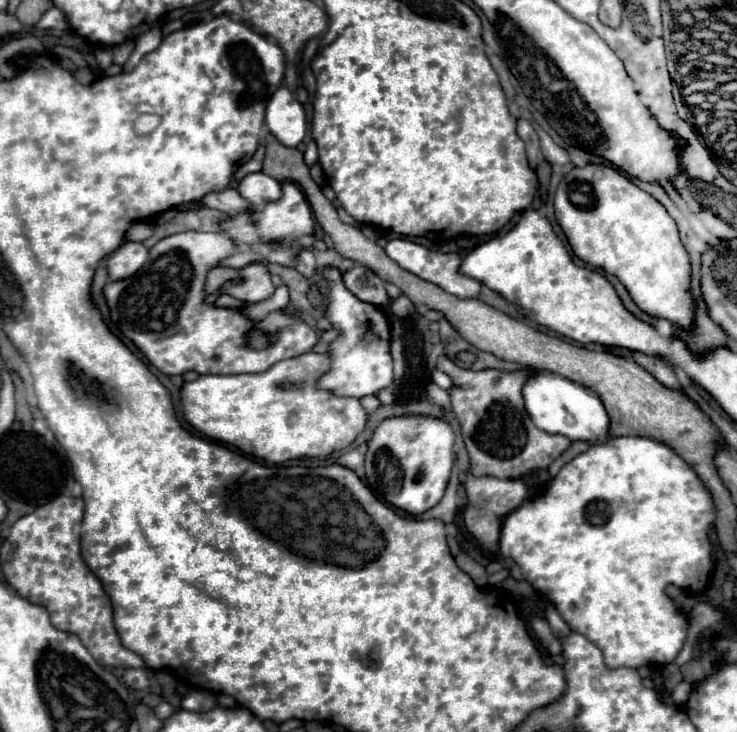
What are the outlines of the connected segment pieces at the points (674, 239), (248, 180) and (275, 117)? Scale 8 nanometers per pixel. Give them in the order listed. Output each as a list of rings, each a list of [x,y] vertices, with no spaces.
[[[587,164],[585,168],[573,168],[559,184],[555,194],[555,216],[559,226],[563,228],[575,256],[591,266],[603,268],[607,274],[619,278],[619,282],[627,288],[633,302],[653,318],[665,318],[673,326],[691,332],[695,326],[695,300],[691,296],[691,260],[689,254],[679,240],[677,224],[667,214],[667,210],[639,186],[631,184],[627,176],[617,172],[611,166]]]
[[[253,172],[253,174],[247,174],[239,186],[237,186],[237,192],[253,206],[259,206],[259,204],[267,204],[267,202],[273,202],[281,196],[281,182],[277,182],[275,178],[263,174],[263,172]]]
[[[281,86],[265,110],[269,132],[285,146],[295,148],[305,136],[305,112],[287,86]]]

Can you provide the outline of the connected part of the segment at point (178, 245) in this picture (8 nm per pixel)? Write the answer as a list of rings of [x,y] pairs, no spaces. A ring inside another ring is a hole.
[[[181,232],[159,240],[151,250],[149,260],[143,264],[145,268],[131,278],[107,282],[103,286],[103,296],[117,330],[127,336],[163,374],[171,376],[189,370],[195,370],[197,374],[265,372],[275,362],[301,356],[317,344],[317,332],[283,310],[271,312],[261,322],[251,322],[239,310],[203,304],[203,286],[209,270],[235,252],[235,244],[225,234]],[[255,326],[275,332],[275,346],[265,350],[245,348],[245,336]]]

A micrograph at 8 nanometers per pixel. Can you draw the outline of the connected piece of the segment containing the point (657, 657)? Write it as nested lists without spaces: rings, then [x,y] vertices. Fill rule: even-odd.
[[[619,436],[619,438],[609,438],[607,442],[591,444],[585,452],[577,454],[571,462],[567,462],[559,470],[559,474],[553,478],[553,482],[541,496],[527,500],[525,504],[521,504],[521,508],[517,508],[517,512],[511,512],[509,516],[505,516],[499,550],[503,558],[513,558],[519,564],[525,580],[557,608],[557,612],[573,632],[583,634],[593,644],[597,644],[597,648],[601,648],[607,668],[621,668],[621,666],[639,668],[647,664],[669,664],[675,660],[675,656],[679,654],[679,650],[687,640],[689,622],[675,608],[671,598],[665,594],[665,588],[669,584],[675,584],[683,588],[701,590],[703,584],[707,584],[713,568],[713,558],[711,558],[713,548],[711,548],[709,532],[713,530],[715,514],[717,514],[717,508],[713,508],[713,496],[709,496],[709,490],[705,488],[705,484],[697,480],[697,474],[693,472],[693,468],[689,468],[689,464],[685,464],[685,460],[677,452],[673,452],[673,448],[669,448],[667,444],[661,444],[659,440],[651,440],[643,436]]]

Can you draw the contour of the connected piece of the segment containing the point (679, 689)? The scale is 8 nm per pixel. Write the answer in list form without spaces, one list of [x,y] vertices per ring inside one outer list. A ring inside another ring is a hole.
[[[679,682],[673,690],[673,704],[677,706],[685,706],[687,700],[689,700],[689,694],[691,694],[691,684],[689,682]]]

